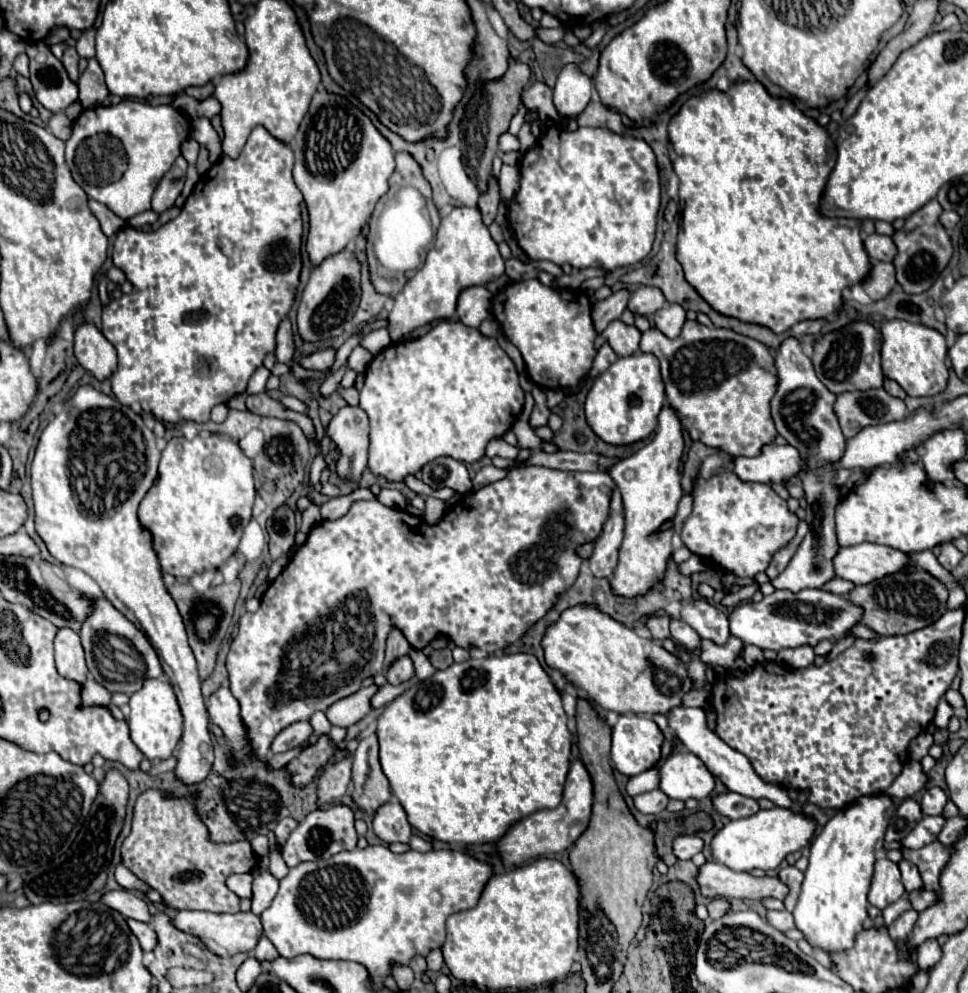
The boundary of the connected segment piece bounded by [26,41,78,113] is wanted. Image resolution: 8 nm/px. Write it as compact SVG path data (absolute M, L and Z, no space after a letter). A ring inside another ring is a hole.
M44 41L26 47L30 57L30 81L34 85L36 99L52 113L64 111L78 101L78 85L68 77L64 65L52 55ZM44 53L46 61L40 63L38 55Z

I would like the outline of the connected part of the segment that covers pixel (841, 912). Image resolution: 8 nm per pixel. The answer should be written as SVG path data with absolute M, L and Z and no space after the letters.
M870 795L860 797L856 803L852 803L846 809L840 809L822 829L822 833L812 841L810 855L808 855L808 869L804 871L804 881L800 889L800 897L796 903L796 909L792 911L796 929L802 931L804 939L824 953L838 953L846 951L854 945L854 937L862 931L862 923L868 917L866 907L866 895L870 889L874 863L878 859L878 853L884 851L884 831L888 825L888 819L894 811L894 803L888 795Z

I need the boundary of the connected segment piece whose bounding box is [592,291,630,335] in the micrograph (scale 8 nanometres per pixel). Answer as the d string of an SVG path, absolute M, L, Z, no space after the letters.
M616 291L608 299L592 305L592 323L594 323L594 329L596 329L598 335L604 333L604 329L608 327L610 321L620 319L622 311L626 309L628 295L630 295L628 291Z

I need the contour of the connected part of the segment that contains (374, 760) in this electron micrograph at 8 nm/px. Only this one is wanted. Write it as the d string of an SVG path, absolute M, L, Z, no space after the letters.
M374 733L362 737L358 749L354 751L352 781L354 781L354 801L368 815L372 815L372 807L376 807L376 803L384 803L384 799L392 797L388 789L388 779L380 767L378 737Z

